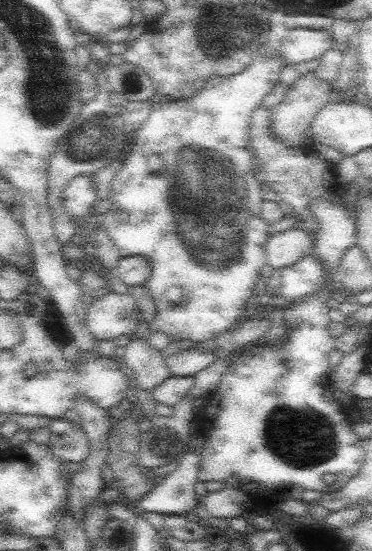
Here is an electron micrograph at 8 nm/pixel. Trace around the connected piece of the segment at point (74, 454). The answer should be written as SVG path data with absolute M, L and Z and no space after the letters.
M64 417L50 421L48 445L52 453L60 459L68 459L70 463L82 463L90 451L90 441L82 431L82 425L78 421L66 421Z

